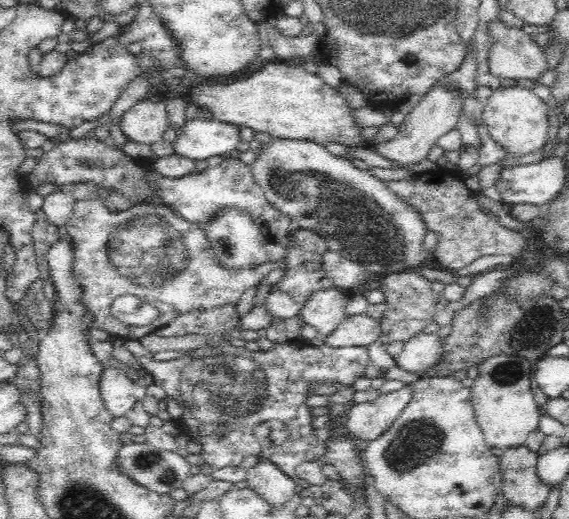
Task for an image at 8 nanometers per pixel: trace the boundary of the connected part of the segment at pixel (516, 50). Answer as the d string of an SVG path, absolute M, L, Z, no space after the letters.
M500 21L488 24L493 46L488 53L489 71L495 77L535 81L548 70L547 56L522 29Z

